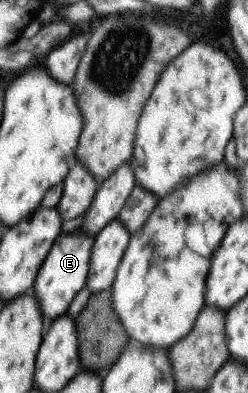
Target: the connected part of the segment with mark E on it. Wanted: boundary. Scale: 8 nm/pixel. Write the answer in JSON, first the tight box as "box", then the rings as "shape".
{"box":[34,227,96,324],"shape":[[[80,227],[71,233],[61,233],[59,239],[55,241],[53,249],[49,252],[39,272],[34,289],[37,303],[43,311],[47,324],[63,317],[69,311],[73,299],[79,295],[79,291],[85,289],[91,273],[91,259],[93,259],[95,240],[96,237],[84,233],[83,227]]]}

